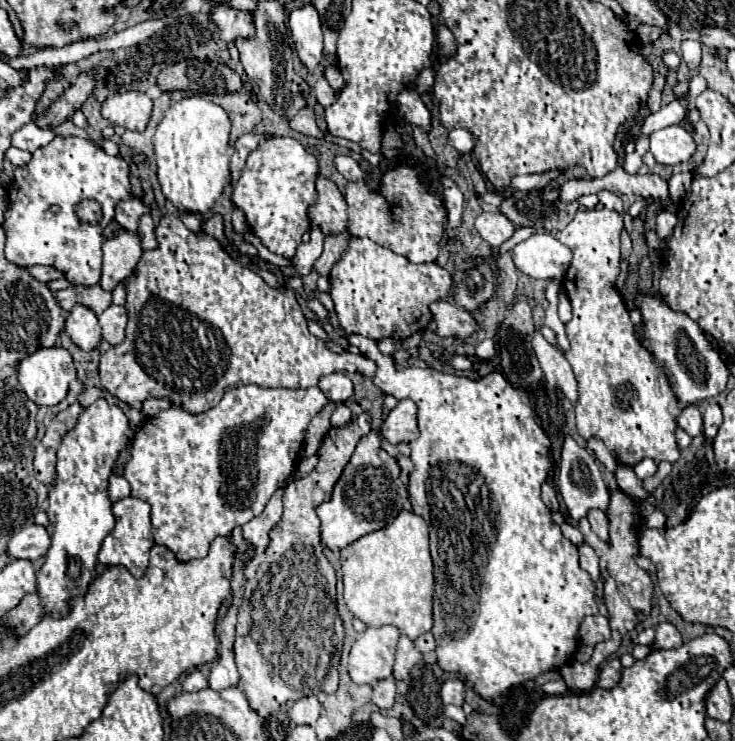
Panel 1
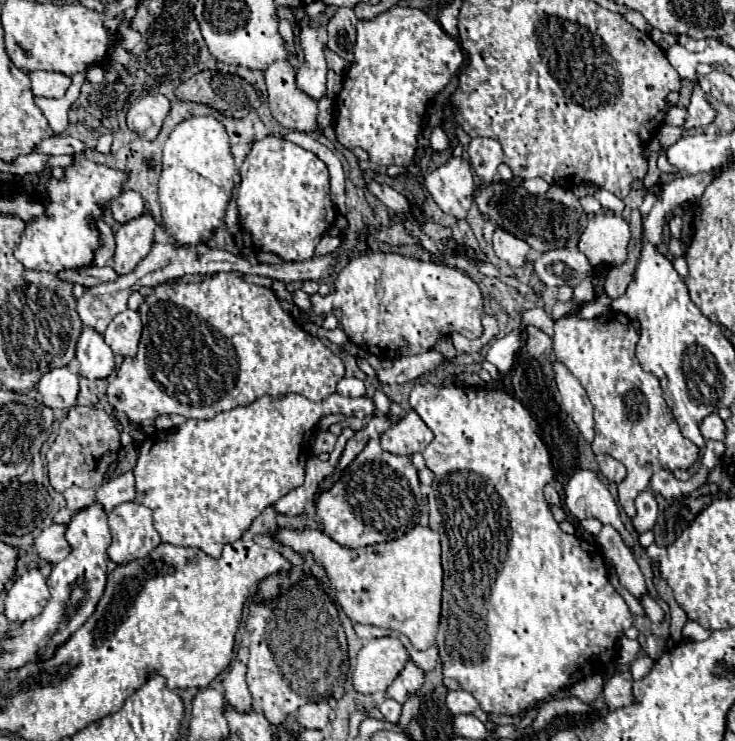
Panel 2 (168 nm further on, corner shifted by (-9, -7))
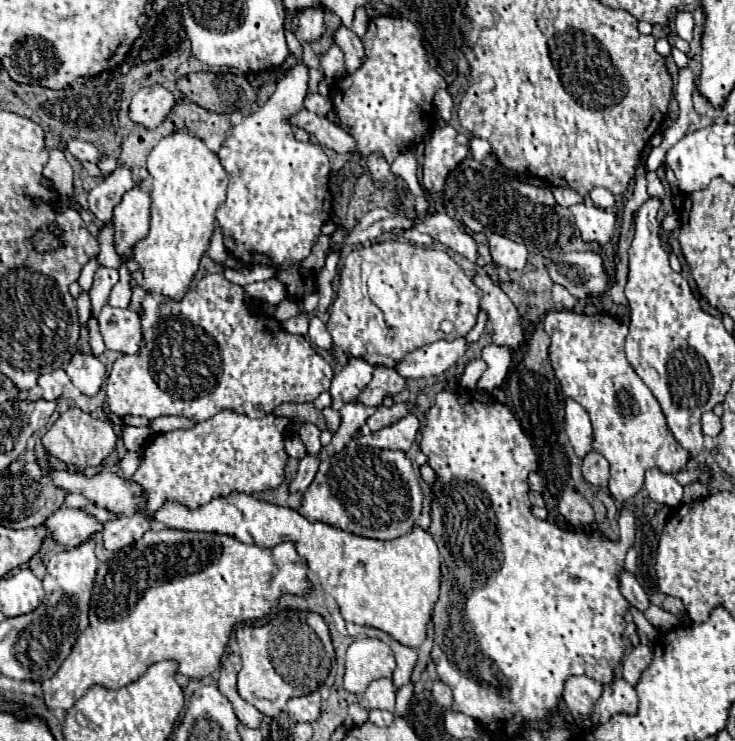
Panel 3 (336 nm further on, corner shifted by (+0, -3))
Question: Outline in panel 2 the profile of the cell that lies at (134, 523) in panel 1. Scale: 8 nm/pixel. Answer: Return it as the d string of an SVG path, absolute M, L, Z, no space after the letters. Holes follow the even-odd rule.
M122 503L108 513L112 543L108 555L122 565L138 557L146 557L158 543L160 535L152 525L152 513L140 503Z

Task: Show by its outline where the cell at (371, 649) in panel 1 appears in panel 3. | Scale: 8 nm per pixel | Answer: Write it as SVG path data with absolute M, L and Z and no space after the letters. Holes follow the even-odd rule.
M355 639L347 649L345 663L345 689L361 695L371 681L391 677L395 657L389 645L381 639Z

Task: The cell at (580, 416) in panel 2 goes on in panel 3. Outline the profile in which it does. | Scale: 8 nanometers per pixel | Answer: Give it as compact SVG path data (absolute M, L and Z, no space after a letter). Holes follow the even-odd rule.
M565 399L565 433L579 457L591 451L591 421L575 399Z

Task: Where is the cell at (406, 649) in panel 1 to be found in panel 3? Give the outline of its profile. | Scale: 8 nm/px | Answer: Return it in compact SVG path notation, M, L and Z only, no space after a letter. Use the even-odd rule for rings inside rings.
M383 677L383 679L373 681L373 683L367 687L361 705L363 705L367 711L371 711L371 709L395 711L395 695L397 695L397 689L395 689L395 685L393 685L393 679L391 679L391 677Z

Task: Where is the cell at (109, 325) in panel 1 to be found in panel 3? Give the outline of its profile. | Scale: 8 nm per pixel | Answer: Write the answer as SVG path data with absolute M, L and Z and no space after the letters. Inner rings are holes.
M105 305L99 313L99 329L107 349L119 353L137 353L141 343L141 321L131 309L115 309Z

